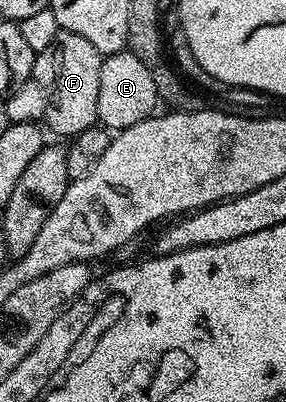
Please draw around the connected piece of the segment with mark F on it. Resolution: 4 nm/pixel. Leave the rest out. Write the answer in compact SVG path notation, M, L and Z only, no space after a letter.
M59 31L58 37L34 57L33 80L44 90L44 124L58 136L69 138L98 124L96 101L100 99L100 66L104 57L80 34Z

